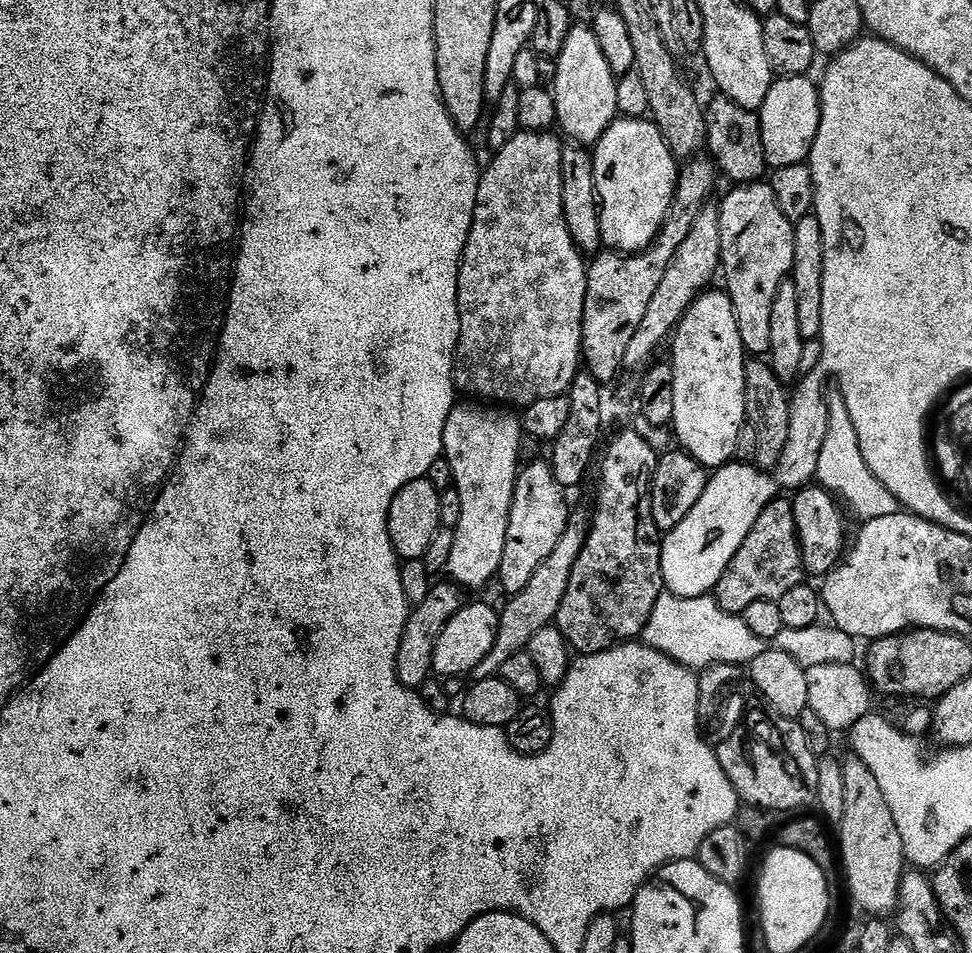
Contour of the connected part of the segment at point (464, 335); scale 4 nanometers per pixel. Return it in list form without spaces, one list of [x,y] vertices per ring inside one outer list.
[[[520,130],[516,136],[510,138],[506,146],[502,146],[500,151],[497,151],[492,156],[493,160],[489,162],[488,168],[486,167],[481,171],[480,181],[478,182],[478,194],[476,195],[476,205],[474,206],[474,214],[472,215],[472,225],[470,226],[470,234],[468,241],[464,247],[464,256],[460,260],[460,273],[458,273],[458,314],[460,315],[460,340],[456,344],[456,363],[454,365],[454,387],[457,393],[466,395],[468,398],[475,398],[480,402],[491,402],[496,406],[511,406],[516,410],[523,410],[529,408],[534,402],[538,402],[542,398],[554,398],[555,396],[562,396],[567,393],[568,387],[574,382],[576,373],[581,371],[582,368],[582,353],[580,350],[580,338],[582,336],[582,314],[584,313],[584,303],[586,302],[586,282],[588,281],[588,269],[586,267],[586,260],[583,260],[581,249],[577,248],[576,244],[572,241],[566,222],[564,221],[564,211],[562,210],[562,154],[565,150],[565,145],[560,144],[561,137],[559,135],[552,136],[551,131],[546,132],[526,132]]]

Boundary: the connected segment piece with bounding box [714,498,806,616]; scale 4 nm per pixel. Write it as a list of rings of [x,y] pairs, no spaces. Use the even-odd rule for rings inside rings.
[[[777,498],[762,510],[753,529],[742,542],[738,554],[734,554],[730,566],[726,566],[722,578],[715,586],[714,599],[718,607],[729,616],[740,616],[746,606],[751,606],[754,602],[779,602],[784,594],[805,583],[805,580],[798,526],[794,522],[791,499]]]

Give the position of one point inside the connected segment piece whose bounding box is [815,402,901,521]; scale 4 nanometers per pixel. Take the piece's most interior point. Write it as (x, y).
(841, 469)

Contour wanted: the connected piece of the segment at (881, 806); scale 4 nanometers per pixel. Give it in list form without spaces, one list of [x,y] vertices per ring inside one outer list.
[[[852,754],[849,755],[849,760],[843,761],[843,766],[842,782],[846,782],[846,810],[842,810],[842,818],[838,822],[838,828],[840,828],[838,856],[844,859],[844,872],[848,875],[848,892],[852,895],[853,902],[858,907],[872,912],[868,914],[873,917],[884,918],[895,913],[900,904],[900,880],[906,871],[902,834],[898,834],[894,814],[890,814],[890,806],[882,794],[882,786],[878,786],[878,778],[870,774],[866,762],[862,762],[855,754]]]

